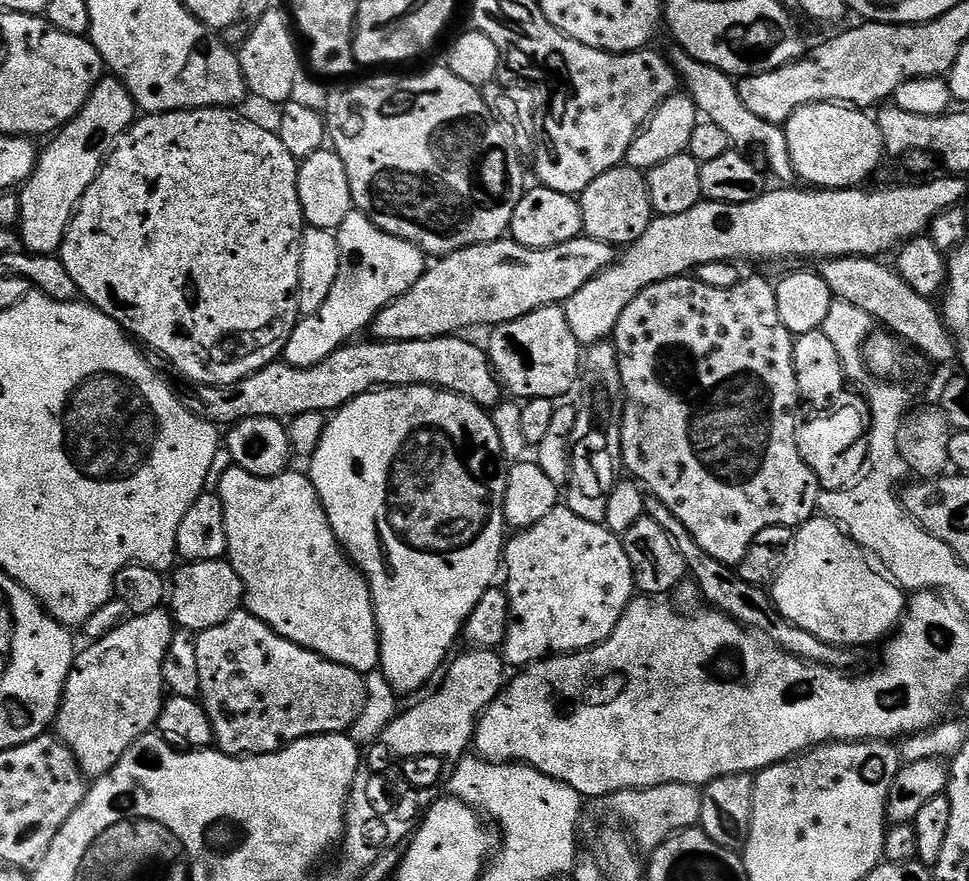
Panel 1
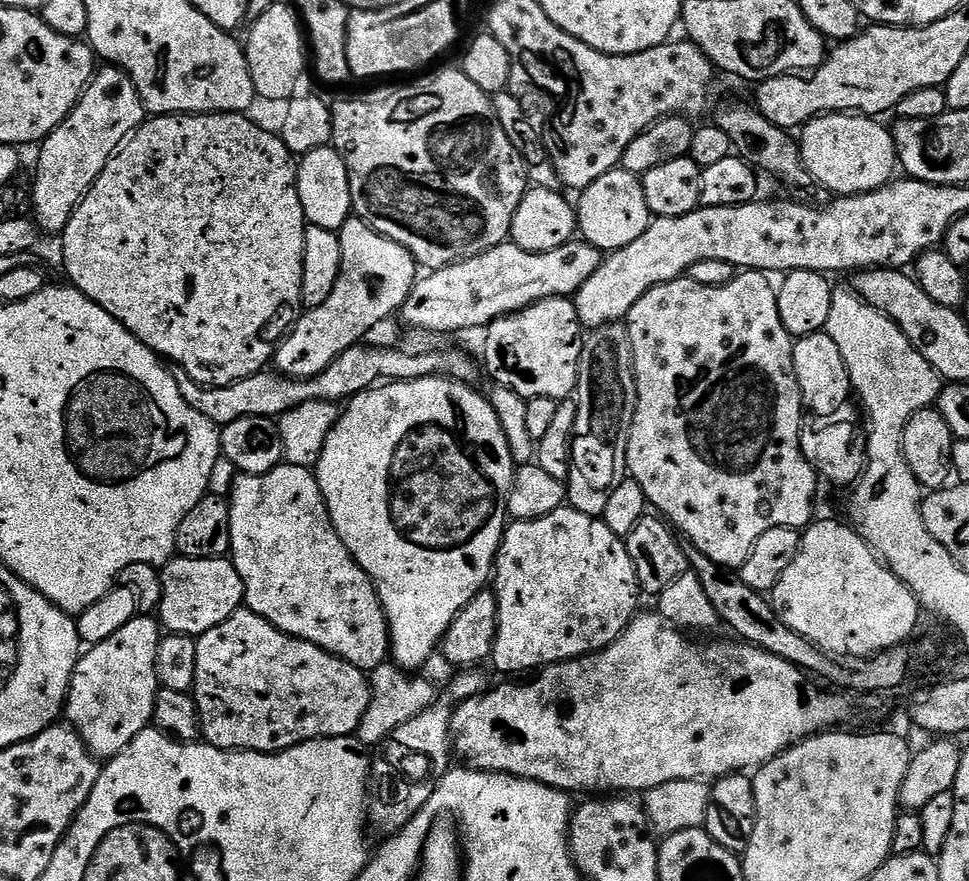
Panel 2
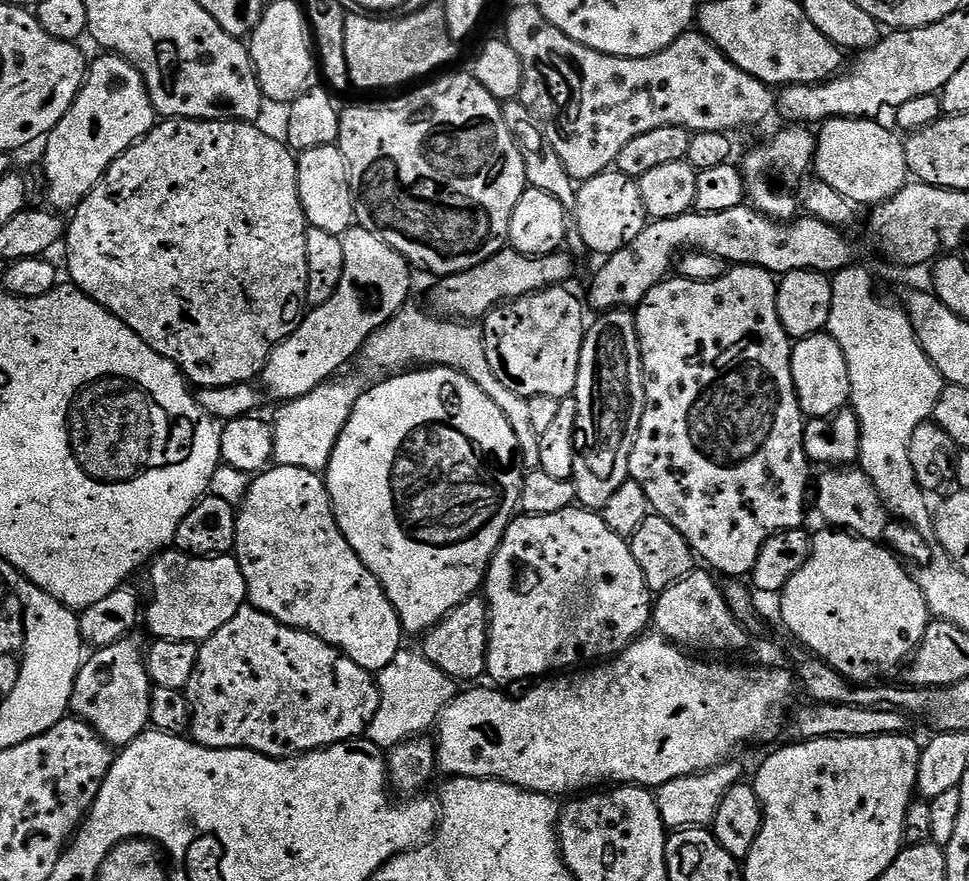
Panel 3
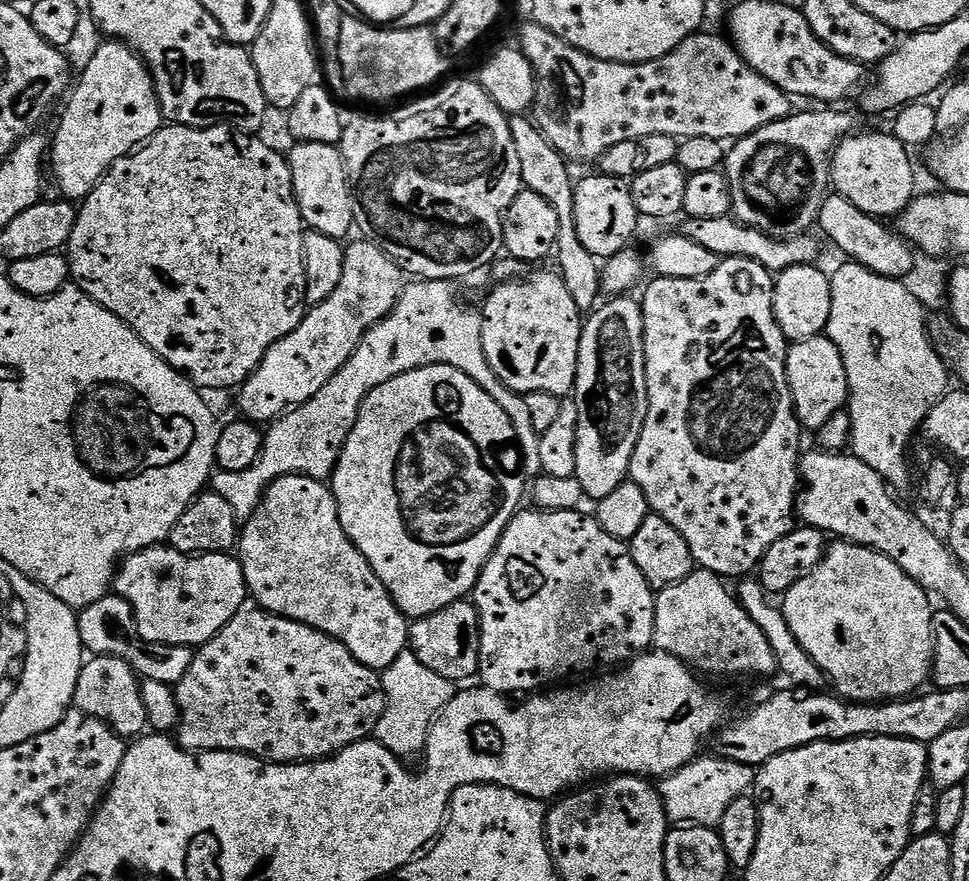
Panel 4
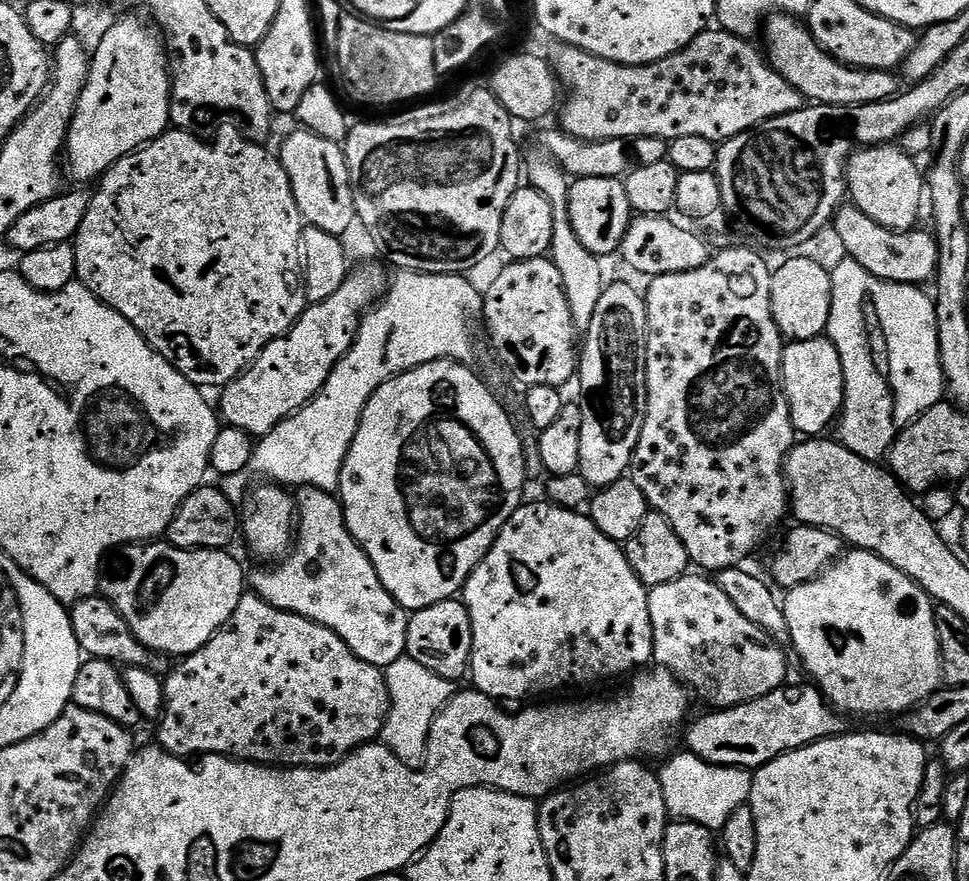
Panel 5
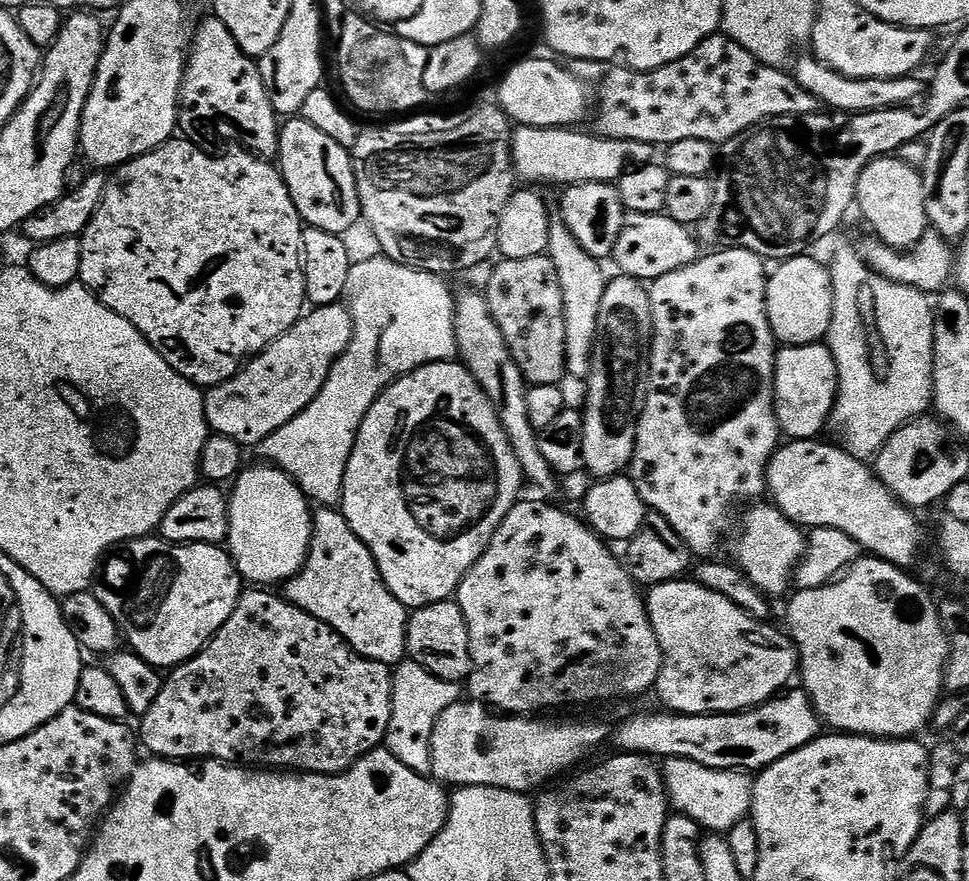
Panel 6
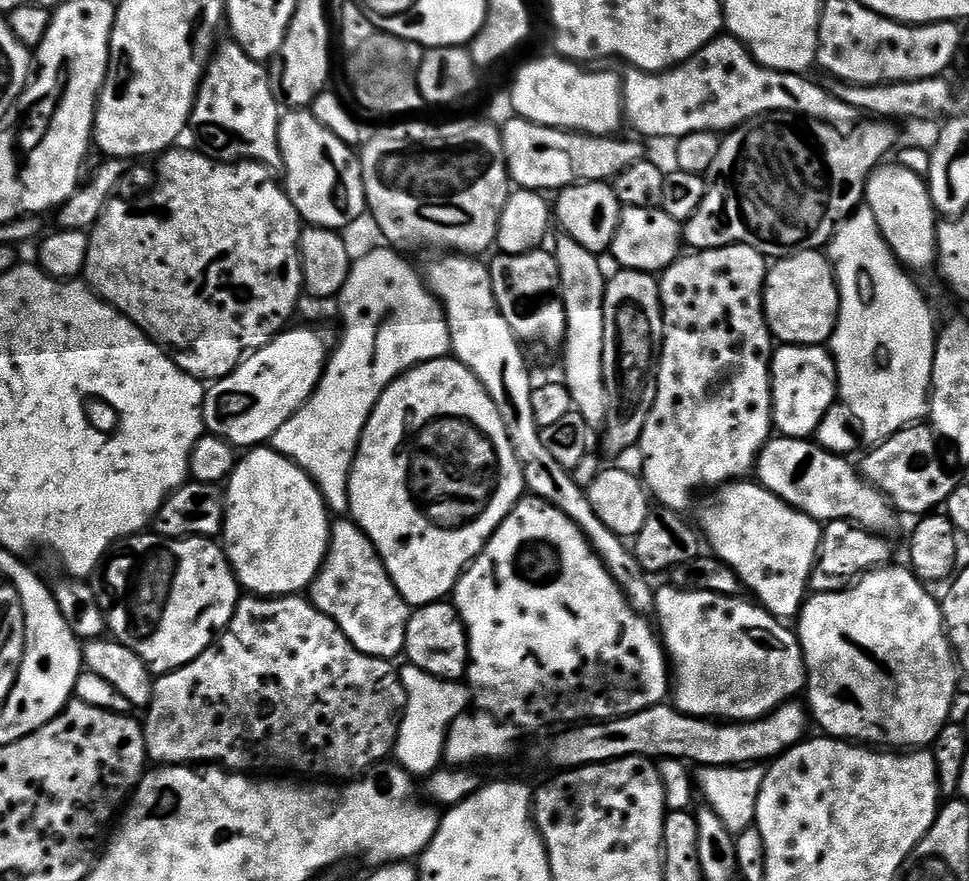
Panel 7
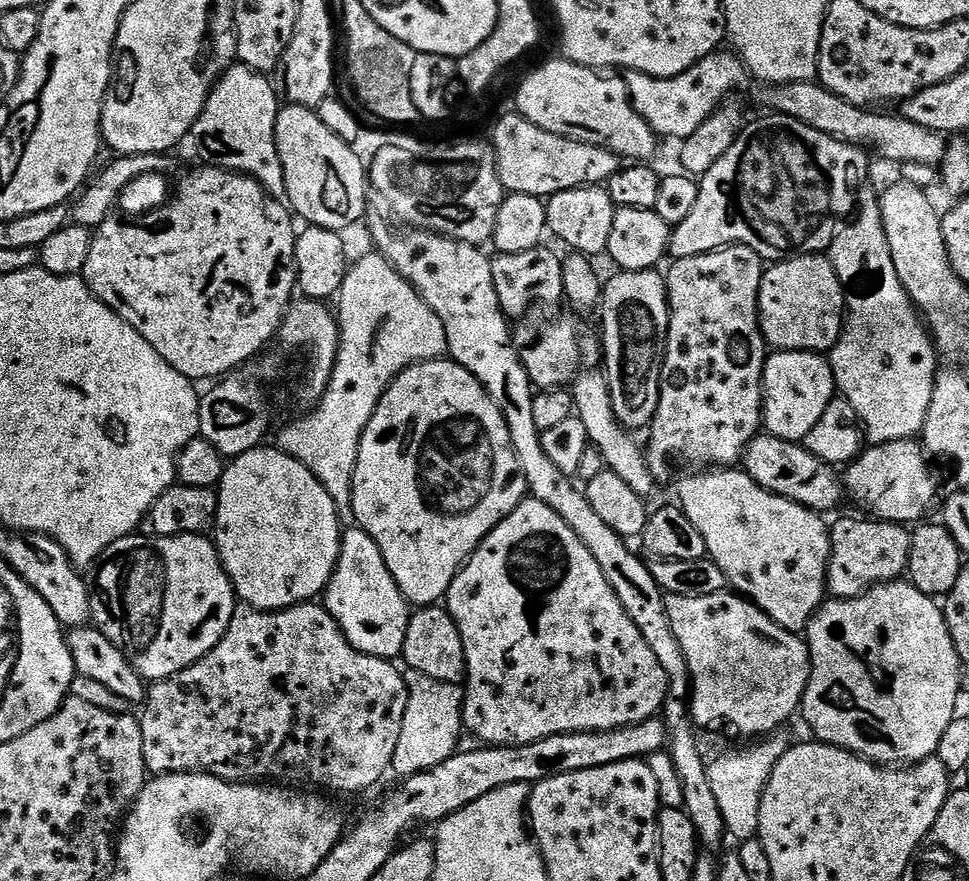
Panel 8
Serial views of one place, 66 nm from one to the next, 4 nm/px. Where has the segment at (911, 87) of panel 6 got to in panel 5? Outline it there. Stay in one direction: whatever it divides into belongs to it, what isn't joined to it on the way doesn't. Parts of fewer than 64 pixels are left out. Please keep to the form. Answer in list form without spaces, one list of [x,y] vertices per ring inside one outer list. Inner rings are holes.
[[[773,14],[767,17],[762,28],[763,36],[763,51],[770,67],[786,78],[786,82],[790,82],[790,86],[794,86],[794,90],[798,90],[805,101],[812,104],[853,108],[856,104],[891,100],[901,91],[902,80],[899,75],[882,68],[849,68],[829,52],[822,51],[811,32],[795,16]]]

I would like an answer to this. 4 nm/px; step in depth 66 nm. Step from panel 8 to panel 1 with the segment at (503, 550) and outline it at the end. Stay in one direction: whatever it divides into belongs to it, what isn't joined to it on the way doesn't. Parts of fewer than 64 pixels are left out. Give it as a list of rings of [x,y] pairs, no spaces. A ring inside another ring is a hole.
[[[557,506],[534,526],[517,531],[516,536],[507,541],[502,557],[502,568],[508,572],[506,591],[512,623],[502,645],[502,659],[505,665],[523,670],[537,660],[547,660],[550,656],[566,656],[570,652],[585,652],[587,648],[598,646],[614,634],[622,614],[634,599],[637,591],[636,579],[626,558],[624,541],[617,533],[603,524],[586,522],[578,518],[566,506]]]

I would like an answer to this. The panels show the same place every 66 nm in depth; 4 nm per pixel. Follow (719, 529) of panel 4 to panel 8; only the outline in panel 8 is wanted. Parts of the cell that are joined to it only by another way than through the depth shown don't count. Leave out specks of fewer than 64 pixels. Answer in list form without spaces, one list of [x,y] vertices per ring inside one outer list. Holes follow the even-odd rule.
[[[729,246],[715,252],[703,252],[690,258],[672,260],[672,269],[666,272],[668,286],[668,337],[664,347],[664,361],[660,364],[660,397],[658,398],[658,410],[654,414],[650,427],[647,429],[648,444],[646,443],[646,455],[648,469],[653,477],[660,478],[668,472],[668,463],[677,460],[680,464],[692,464],[688,466],[732,466],[743,457],[748,443],[755,440],[762,428],[762,409],[764,406],[764,366],[766,363],[766,345],[764,336],[760,332],[760,283],[766,271],[765,261],[754,250],[743,246]]]

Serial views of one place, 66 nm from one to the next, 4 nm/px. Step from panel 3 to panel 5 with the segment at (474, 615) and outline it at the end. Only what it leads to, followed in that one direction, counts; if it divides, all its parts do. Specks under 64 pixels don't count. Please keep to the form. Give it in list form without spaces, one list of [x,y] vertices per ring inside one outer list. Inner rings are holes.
[[[453,598],[434,602],[422,610],[411,613],[406,630],[405,653],[426,670],[434,670],[442,678],[453,682],[469,675],[472,667],[472,623],[463,599]]]

